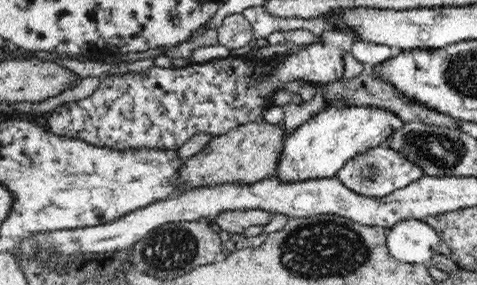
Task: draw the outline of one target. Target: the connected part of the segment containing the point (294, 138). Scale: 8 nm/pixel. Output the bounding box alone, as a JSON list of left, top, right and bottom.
[274,106,402,182]

